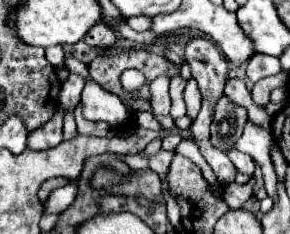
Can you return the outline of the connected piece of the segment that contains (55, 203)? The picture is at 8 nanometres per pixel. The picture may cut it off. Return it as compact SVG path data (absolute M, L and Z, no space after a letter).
M74 184L52 190L48 200L44 202L44 214L60 214L64 208L68 208L74 202L74 196L76 196Z

